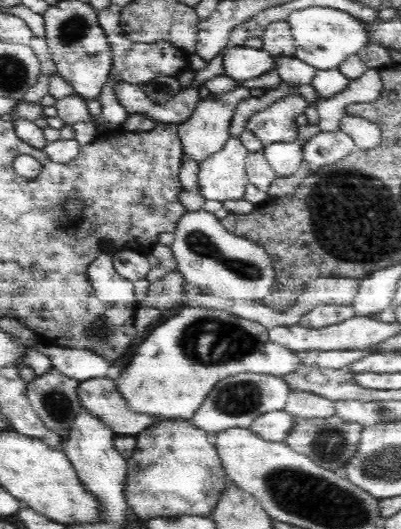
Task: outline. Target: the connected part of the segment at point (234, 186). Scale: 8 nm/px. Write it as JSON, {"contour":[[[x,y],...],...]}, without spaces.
{"contour":[[[231,137],[221,150],[199,163],[199,187],[201,195],[206,200],[215,200],[223,203],[227,200],[244,199],[249,179],[245,168],[245,158],[248,150],[241,144],[240,138]]]}

